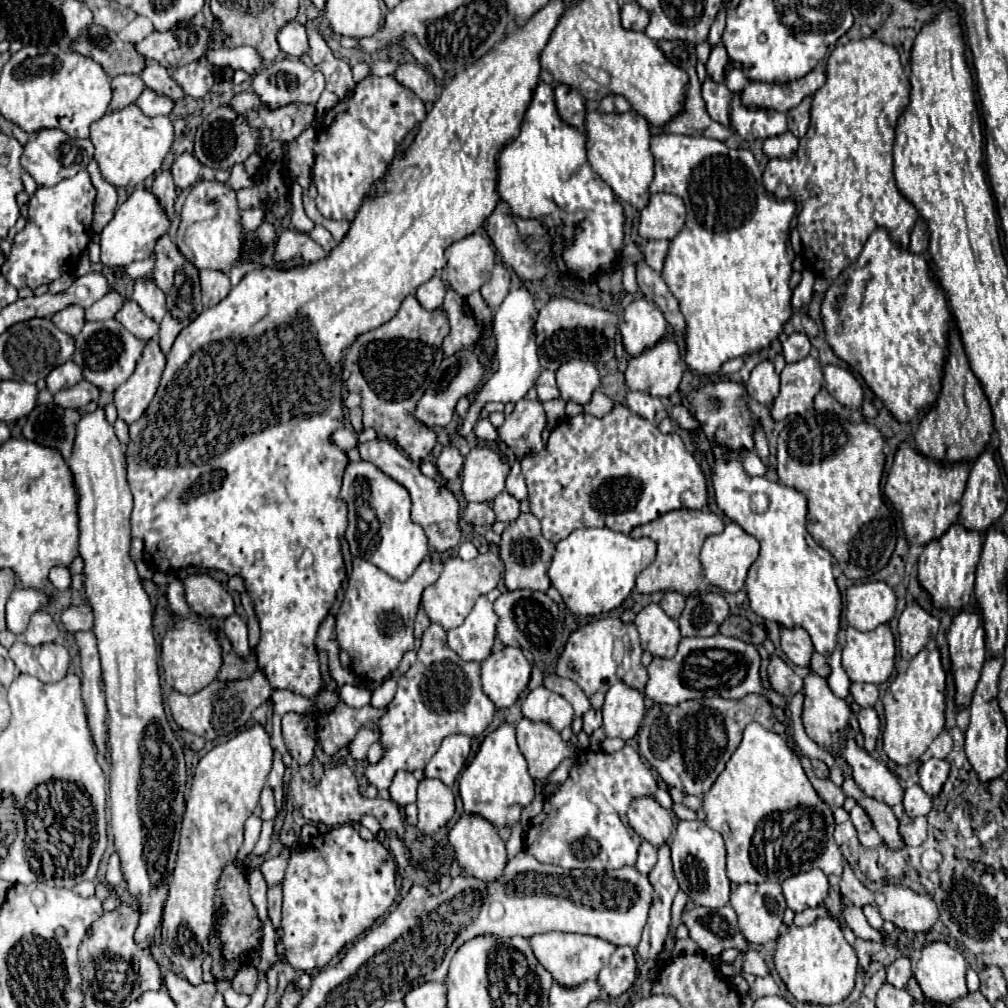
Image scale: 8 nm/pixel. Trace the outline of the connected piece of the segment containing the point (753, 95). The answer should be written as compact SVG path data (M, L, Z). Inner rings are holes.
M810 71L796 81L778 83L748 83L742 91L742 101L748 107L766 107L776 111L790 111L808 95L814 95L826 81L826 71Z

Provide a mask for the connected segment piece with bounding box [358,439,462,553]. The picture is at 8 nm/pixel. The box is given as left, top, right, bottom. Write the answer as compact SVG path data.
M384 439L360 443L358 451L364 461L374 463L382 473L388 473L388 477L392 477L394 481L400 481L400 485L404 485L408 489L408 493L412 497L412 521L424 529L428 543L434 551L442 553L460 543L462 531L460 531L460 517L458 517L458 501L454 499L454 495L448 489L442 489L442 483L438 483L436 479L424 477L420 473L418 465L414 465L396 445L384 441Z

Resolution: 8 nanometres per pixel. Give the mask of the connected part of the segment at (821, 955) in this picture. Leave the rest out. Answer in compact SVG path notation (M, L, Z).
M818 917L808 927L790 927L778 937L774 965L788 991L802 1003L834 1005L854 989L858 957L844 939L842 927L834 917Z

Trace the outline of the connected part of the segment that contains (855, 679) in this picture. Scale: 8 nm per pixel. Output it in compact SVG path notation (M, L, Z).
M880 625L868 633L856 631L854 627L846 629L846 647L842 649L842 667L848 673L852 683L880 685L888 681L894 671L894 657L896 657L896 641L888 625Z

